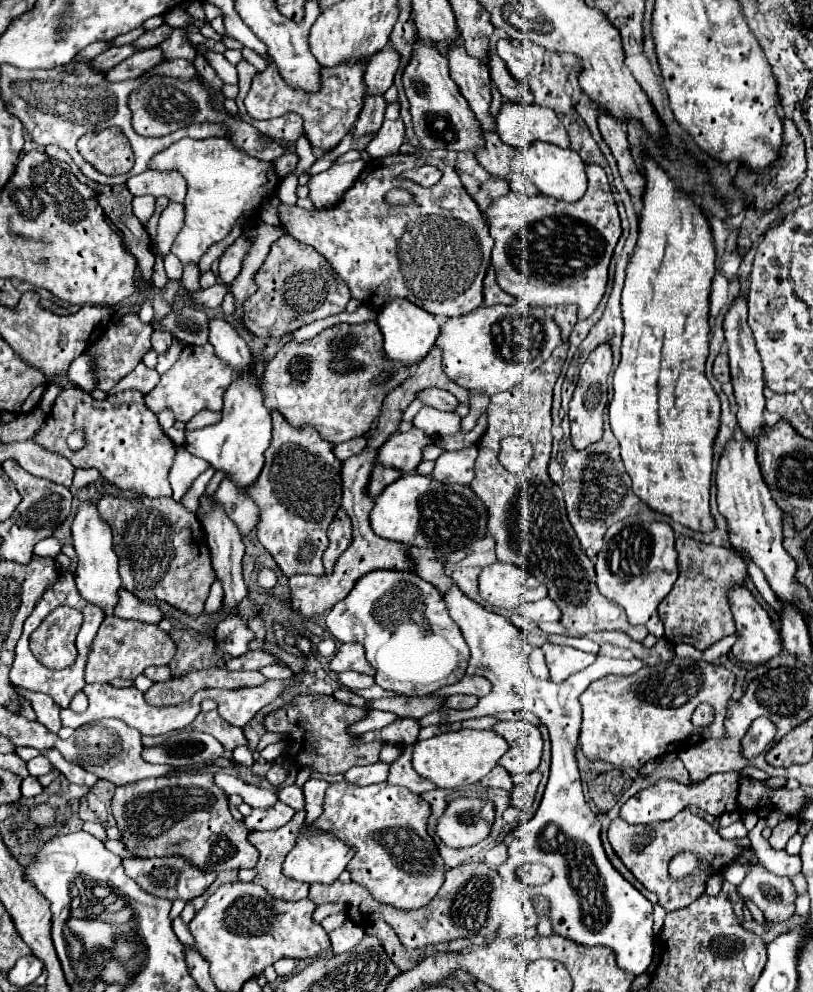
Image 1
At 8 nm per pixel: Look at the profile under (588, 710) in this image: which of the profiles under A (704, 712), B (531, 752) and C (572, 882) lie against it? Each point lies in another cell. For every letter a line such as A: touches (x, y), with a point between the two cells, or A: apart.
A: touches (694, 710)
B: apart
C: touches (587, 687)

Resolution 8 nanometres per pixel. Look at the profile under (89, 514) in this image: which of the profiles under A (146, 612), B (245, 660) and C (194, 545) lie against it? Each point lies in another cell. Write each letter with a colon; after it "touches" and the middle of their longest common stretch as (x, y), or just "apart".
A: touches (117, 600)
B: apart
C: touches (112, 541)

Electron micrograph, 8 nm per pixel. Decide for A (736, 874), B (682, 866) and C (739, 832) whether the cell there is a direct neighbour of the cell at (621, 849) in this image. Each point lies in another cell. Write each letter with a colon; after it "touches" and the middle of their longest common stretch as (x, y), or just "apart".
A: touches (727, 865)
B: touches (689, 872)
C: touches (729, 838)

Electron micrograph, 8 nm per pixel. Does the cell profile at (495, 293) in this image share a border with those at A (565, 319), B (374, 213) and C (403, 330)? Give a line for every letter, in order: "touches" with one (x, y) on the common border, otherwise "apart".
A: apart
B: touches (482, 284)
C: apart

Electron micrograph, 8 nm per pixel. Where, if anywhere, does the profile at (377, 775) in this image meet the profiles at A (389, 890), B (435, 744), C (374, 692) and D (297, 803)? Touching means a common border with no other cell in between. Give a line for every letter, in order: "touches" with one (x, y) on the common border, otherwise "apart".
A: touches (363, 785)
B: apart
C: apart
D: apart

